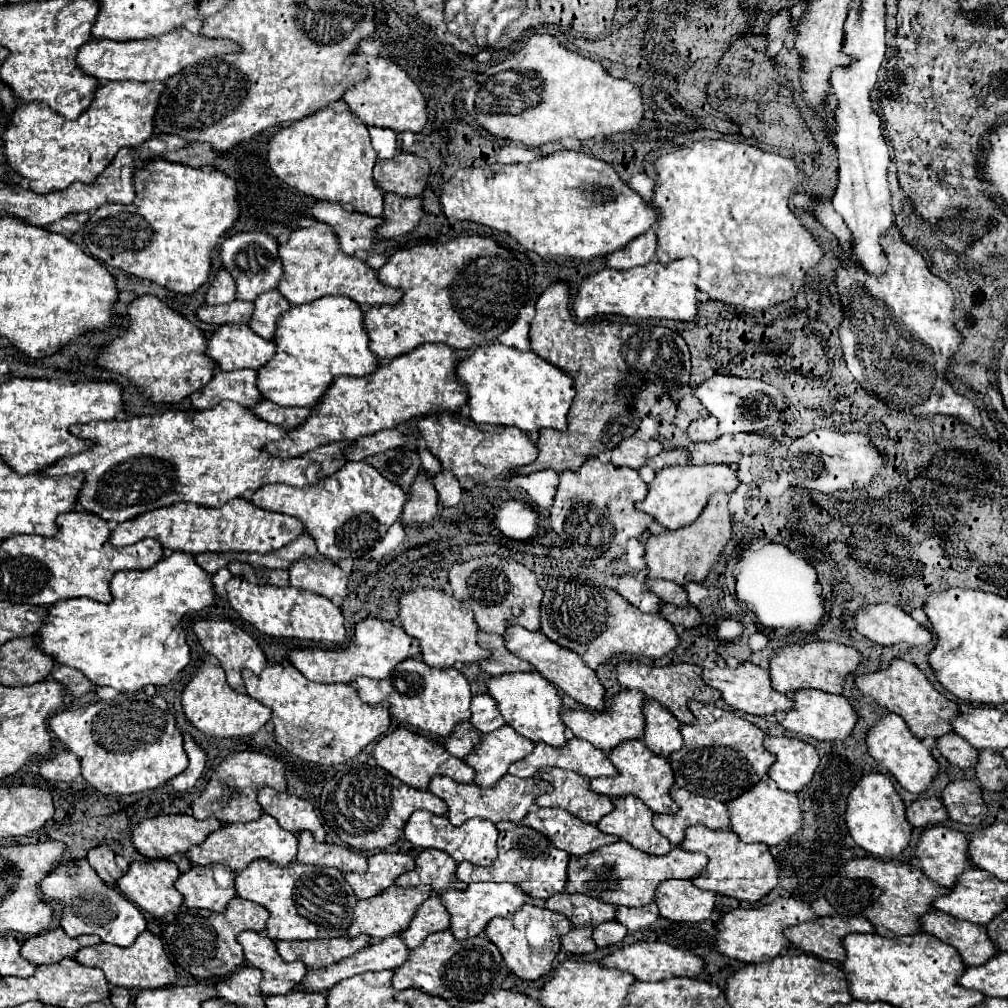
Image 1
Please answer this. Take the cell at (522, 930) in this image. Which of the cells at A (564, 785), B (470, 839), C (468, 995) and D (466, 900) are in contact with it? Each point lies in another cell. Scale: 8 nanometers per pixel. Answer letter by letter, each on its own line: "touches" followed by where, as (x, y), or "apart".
A: apart
B: apart
C: touches (498, 950)
D: touches (505, 916)

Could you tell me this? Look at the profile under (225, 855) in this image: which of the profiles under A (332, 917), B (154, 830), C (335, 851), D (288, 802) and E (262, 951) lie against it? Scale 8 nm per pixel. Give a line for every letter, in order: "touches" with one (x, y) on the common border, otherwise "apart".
A: touches (268, 860)
B: touches (204, 839)
C: touches (297, 846)
D: touches (278, 823)
E: apart

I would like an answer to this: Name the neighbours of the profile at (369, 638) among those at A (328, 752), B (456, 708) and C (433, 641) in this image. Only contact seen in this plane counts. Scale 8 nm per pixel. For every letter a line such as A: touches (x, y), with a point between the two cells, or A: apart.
A: touches (315, 680)
B: touches (388, 673)
C: touches (412, 638)

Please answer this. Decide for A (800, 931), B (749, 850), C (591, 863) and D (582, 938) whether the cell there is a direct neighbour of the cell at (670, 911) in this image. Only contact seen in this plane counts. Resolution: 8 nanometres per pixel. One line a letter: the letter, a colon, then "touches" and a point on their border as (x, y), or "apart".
A: apart
B: touches (703, 889)
C: touches (665, 880)
D: apart

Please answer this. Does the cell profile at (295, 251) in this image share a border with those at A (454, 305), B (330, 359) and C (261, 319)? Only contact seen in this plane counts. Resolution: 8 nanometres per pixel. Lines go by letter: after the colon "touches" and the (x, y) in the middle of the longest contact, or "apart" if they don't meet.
A: touches (386, 286)
B: touches (332, 295)
C: touches (284, 297)

